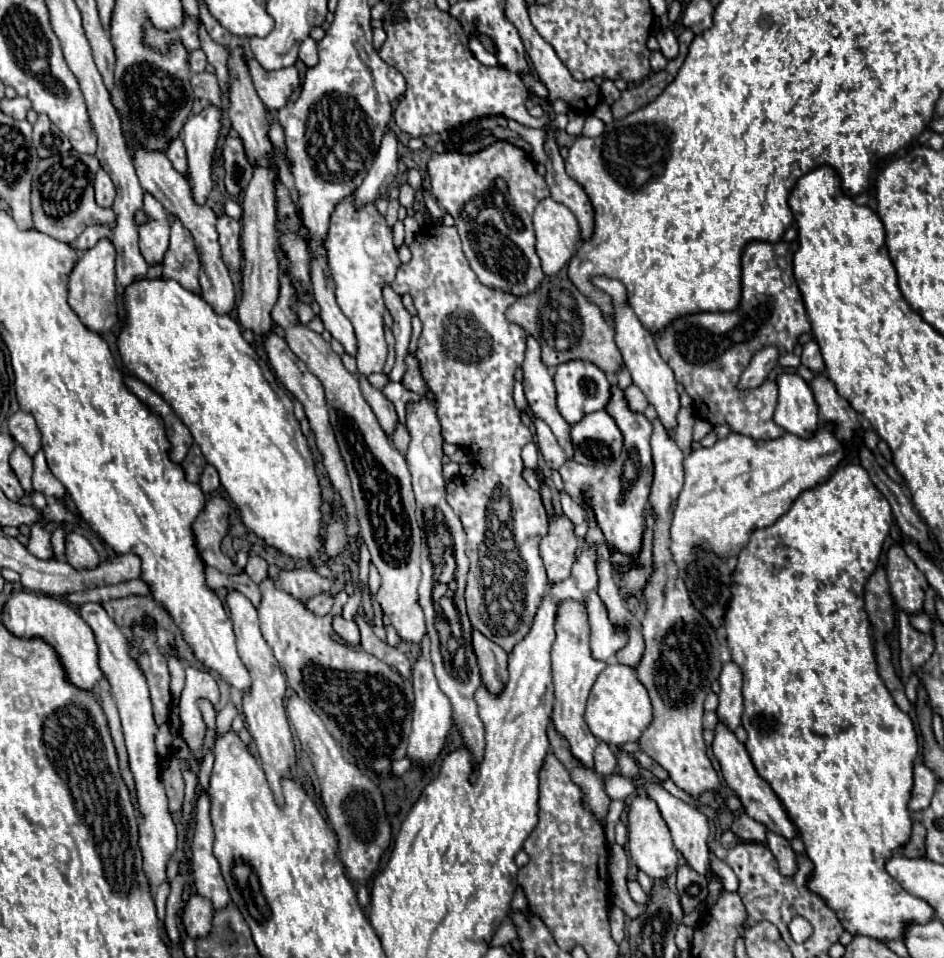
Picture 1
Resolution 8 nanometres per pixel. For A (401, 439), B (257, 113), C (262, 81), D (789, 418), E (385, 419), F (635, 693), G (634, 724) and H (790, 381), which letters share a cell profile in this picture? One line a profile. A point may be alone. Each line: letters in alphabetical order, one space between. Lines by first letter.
A
B
C
D H
E
F G

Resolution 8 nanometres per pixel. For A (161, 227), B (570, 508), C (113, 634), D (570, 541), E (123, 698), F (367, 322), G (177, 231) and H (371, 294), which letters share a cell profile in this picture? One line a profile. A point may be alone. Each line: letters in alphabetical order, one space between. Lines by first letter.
A
B
C E
D
F H
G

